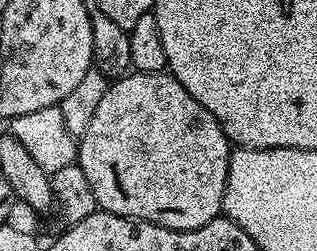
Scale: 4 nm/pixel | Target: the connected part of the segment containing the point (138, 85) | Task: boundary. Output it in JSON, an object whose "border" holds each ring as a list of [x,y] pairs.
{"border":[[[130,72],[111,81],[77,144],[76,165],[84,168],[84,176],[88,176],[88,185],[96,195],[99,207],[110,214],[155,222],[173,230],[204,228],[208,220],[222,214],[232,143],[220,128],[216,116],[197,102],[169,72]]]}

